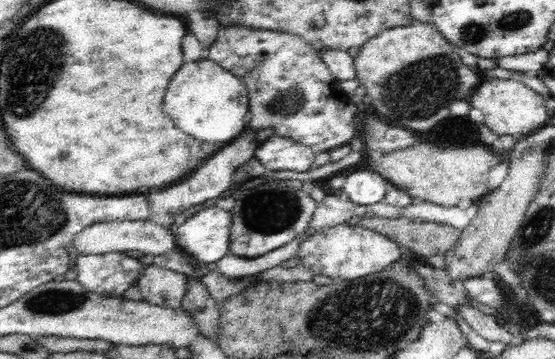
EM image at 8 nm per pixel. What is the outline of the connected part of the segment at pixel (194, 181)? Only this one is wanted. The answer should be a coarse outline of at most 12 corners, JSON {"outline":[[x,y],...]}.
{"outline":[[248,130],[183,182],[149,192],[149,221],[169,228],[219,198],[260,141]]}

